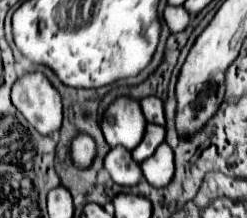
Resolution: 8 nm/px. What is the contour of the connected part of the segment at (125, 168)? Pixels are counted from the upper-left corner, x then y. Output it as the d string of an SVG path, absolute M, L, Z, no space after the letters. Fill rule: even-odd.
M115 147L107 153L105 157L105 169L109 171L111 179L117 183L117 185L123 185L123 187L131 187L131 185L137 185L143 177L139 165L133 161L131 153L123 147Z

